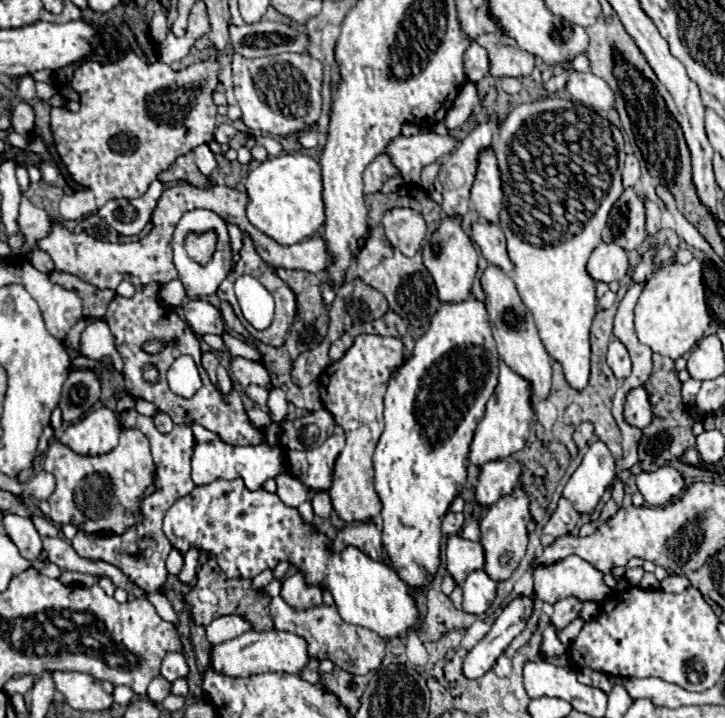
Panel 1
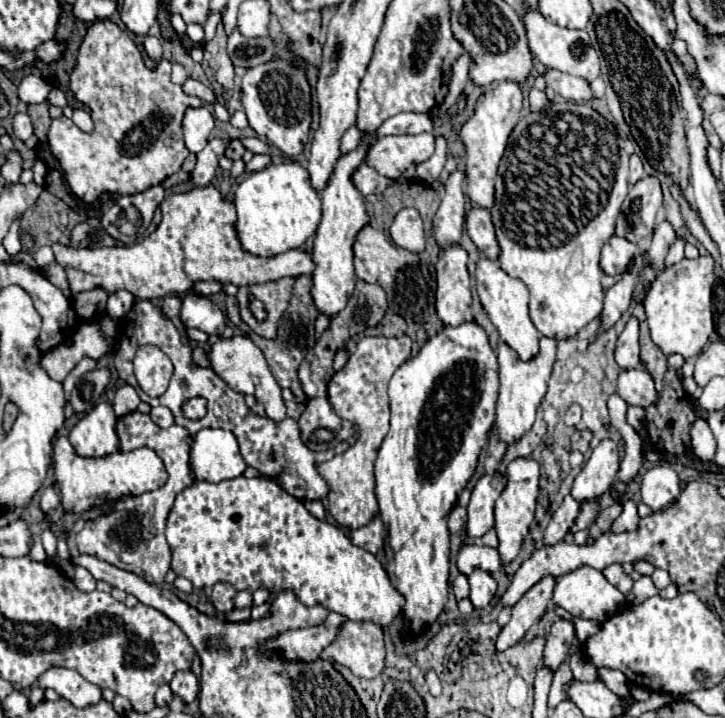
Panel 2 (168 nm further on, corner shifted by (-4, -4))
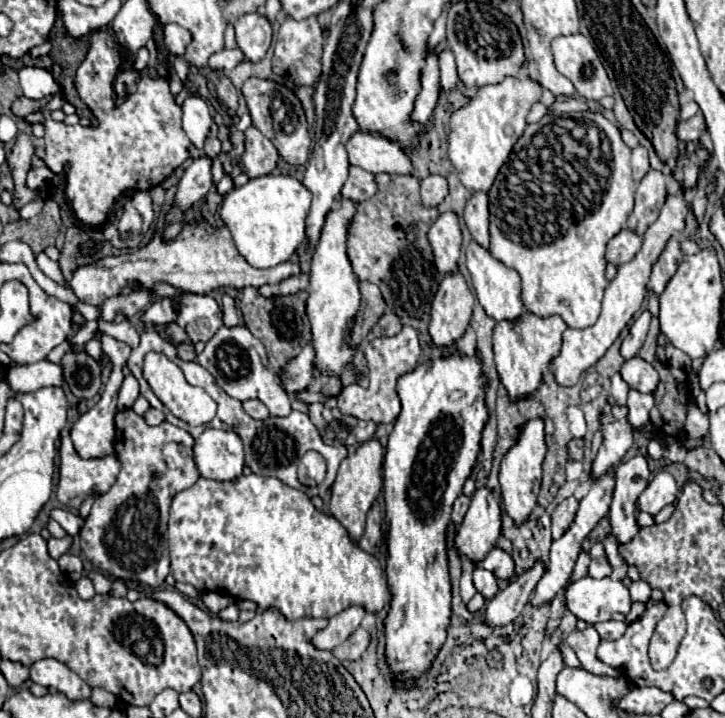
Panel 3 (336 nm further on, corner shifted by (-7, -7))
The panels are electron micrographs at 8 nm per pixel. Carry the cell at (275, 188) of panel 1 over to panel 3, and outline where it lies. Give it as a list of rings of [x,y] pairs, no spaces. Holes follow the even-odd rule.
[[[267,174],[231,190],[223,200],[221,218],[231,230],[241,256],[255,268],[271,268],[287,262],[307,238],[305,220],[309,208],[311,192],[295,176]]]

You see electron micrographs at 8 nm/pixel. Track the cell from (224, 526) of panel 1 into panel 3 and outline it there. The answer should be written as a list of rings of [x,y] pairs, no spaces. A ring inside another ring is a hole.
[[[249,474],[249,476],[239,476],[231,482],[217,482],[217,480],[205,480],[199,478],[191,488],[179,492],[173,498],[171,504],[171,522],[169,522],[169,552],[171,552],[171,574],[175,576],[177,582],[187,582],[191,586],[195,586],[201,594],[203,592],[227,592],[231,598],[243,598],[243,600],[253,600],[259,604],[261,610],[267,610],[271,606],[279,608],[281,614],[289,620],[297,620],[303,616],[311,616],[311,618],[331,618],[351,606],[361,606],[365,608],[365,612],[379,612],[383,610],[389,600],[391,600],[391,590],[387,586],[383,568],[379,564],[379,560],[367,552],[363,552],[355,542],[351,542],[347,530],[333,518],[333,516],[325,516],[323,512],[319,512],[311,500],[295,488],[285,486],[281,480],[277,478],[267,478],[267,476],[257,476],[257,474]]]

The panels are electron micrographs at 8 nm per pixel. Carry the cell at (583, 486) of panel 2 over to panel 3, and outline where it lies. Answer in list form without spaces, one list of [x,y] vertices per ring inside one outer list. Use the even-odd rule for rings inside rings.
[[[613,406],[611,414],[601,416],[601,430],[605,438],[597,452],[597,458],[593,460],[591,478],[611,474],[623,460],[625,452],[631,448],[633,432],[625,416],[627,416],[627,408],[619,408],[619,406]]]

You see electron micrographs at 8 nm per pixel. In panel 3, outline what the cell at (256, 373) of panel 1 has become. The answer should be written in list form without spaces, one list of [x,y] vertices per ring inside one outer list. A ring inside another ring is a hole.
[[[235,326],[235,328],[221,328],[205,346],[205,350],[197,356],[197,362],[207,368],[217,384],[233,398],[237,400],[249,400],[257,398],[261,400],[271,416],[289,416],[291,412],[291,402],[289,394],[285,392],[283,384],[279,384],[279,376],[275,370],[269,368],[265,348],[259,338],[255,338],[245,326]]]

